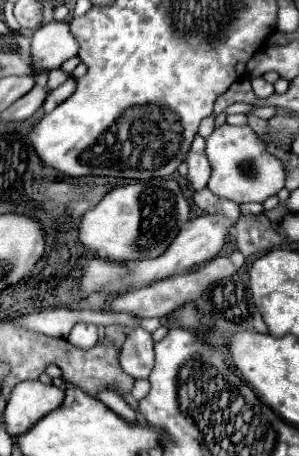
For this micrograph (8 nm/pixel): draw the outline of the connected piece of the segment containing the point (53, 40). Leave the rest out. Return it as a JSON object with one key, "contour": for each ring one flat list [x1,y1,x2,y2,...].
{"contour":[[52,21,36,29,30,43,32,69,36,71,58,69,66,59,76,55,78,55,78,45,74,35,70,33,68,23]]}

